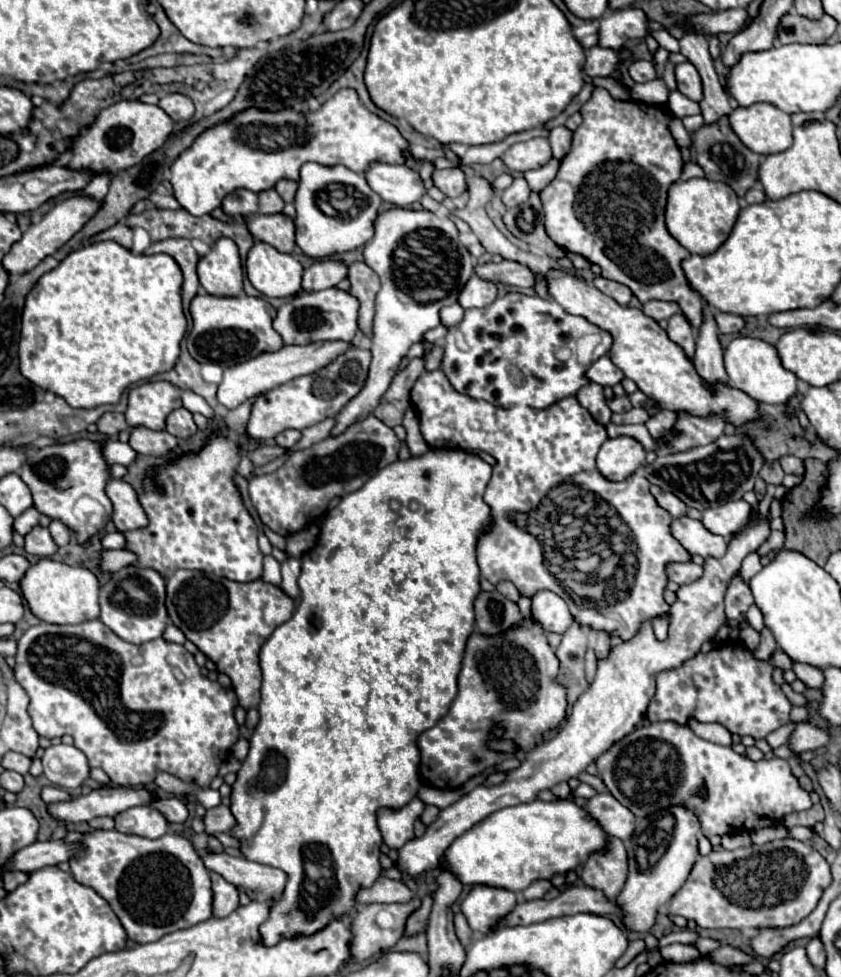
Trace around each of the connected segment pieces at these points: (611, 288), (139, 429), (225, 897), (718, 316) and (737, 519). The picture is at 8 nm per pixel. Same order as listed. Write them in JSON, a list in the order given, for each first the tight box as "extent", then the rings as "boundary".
[{"extent":[592,276,632,306],"boundary":[[[596,276],[592,284],[594,284],[600,292],[608,294],[610,298],[614,298],[614,300],[616,300],[618,304],[622,304],[622,306],[626,306],[626,304],[630,302],[630,298],[632,298],[630,288],[624,286],[624,284],[620,284],[620,282],[614,282],[614,280],[608,280],[608,278],[602,278],[602,276]]]},{"extent":[130,426,176,456],"boundary":[[[132,426],[130,428],[130,442],[136,452],[162,456],[176,446],[176,438],[166,430],[150,430],[146,426]]]},{"extent":[210,872,238,918],"boundary":[[[210,872],[210,880],[212,880],[212,894],[214,894],[212,916],[226,918],[232,914],[232,910],[238,908],[238,890],[236,890],[236,886],[228,884],[222,876],[218,876],[214,872]]]},{"extent":[714,312,745,334],"boundary":[[[716,312],[714,314],[716,326],[721,334],[738,334],[745,326],[745,320],[736,314],[724,314],[724,312]]]},{"extent":[700,500,752,538],"boundary":[[[738,500],[738,502],[726,502],[726,506],[704,510],[700,522],[712,534],[730,538],[738,528],[742,528],[750,520],[750,514],[752,514],[750,504]]]}]

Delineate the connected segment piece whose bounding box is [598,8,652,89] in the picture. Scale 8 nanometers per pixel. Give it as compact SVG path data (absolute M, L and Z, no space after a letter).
M624 8L610 12L602 18L600 30L598 30L598 46L610 48L610 50L620 50L620 48L630 49L633 53L631 59L622 61L619 66L624 83L628 88L632 88L635 82L629 74L627 67L634 60L652 61L648 47L644 42L647 32L648 20L642 10L638 8Z

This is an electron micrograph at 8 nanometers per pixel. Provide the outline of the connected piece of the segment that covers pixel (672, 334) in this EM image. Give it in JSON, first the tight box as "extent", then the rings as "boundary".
{"extent":[666,312,696,360],"boundary":[[[678,312],[674,314],[674,318],[668,320],[668,328],[666,334],[672,342],[676,342],[678,346],[682,346],[684,354],[694,360],[694,350],[696,350],[696,332],[692,330],[692,326],[686,322],[686,318]]]}

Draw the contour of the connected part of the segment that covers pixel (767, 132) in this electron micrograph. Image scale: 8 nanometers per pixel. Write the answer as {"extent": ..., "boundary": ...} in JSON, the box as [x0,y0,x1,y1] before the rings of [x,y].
{"extent":[730,104,792,154],"boundary":[[[772,104],[732,110],[730,126],[756,154],[776,154],[792,146],[792,120]]]}

